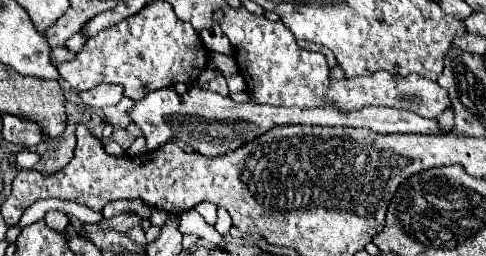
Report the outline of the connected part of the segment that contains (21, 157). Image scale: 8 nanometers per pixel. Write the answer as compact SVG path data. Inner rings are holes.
M28 150L20 151L16 156L17 164L23 169L31 169L40 158L38 153Z

